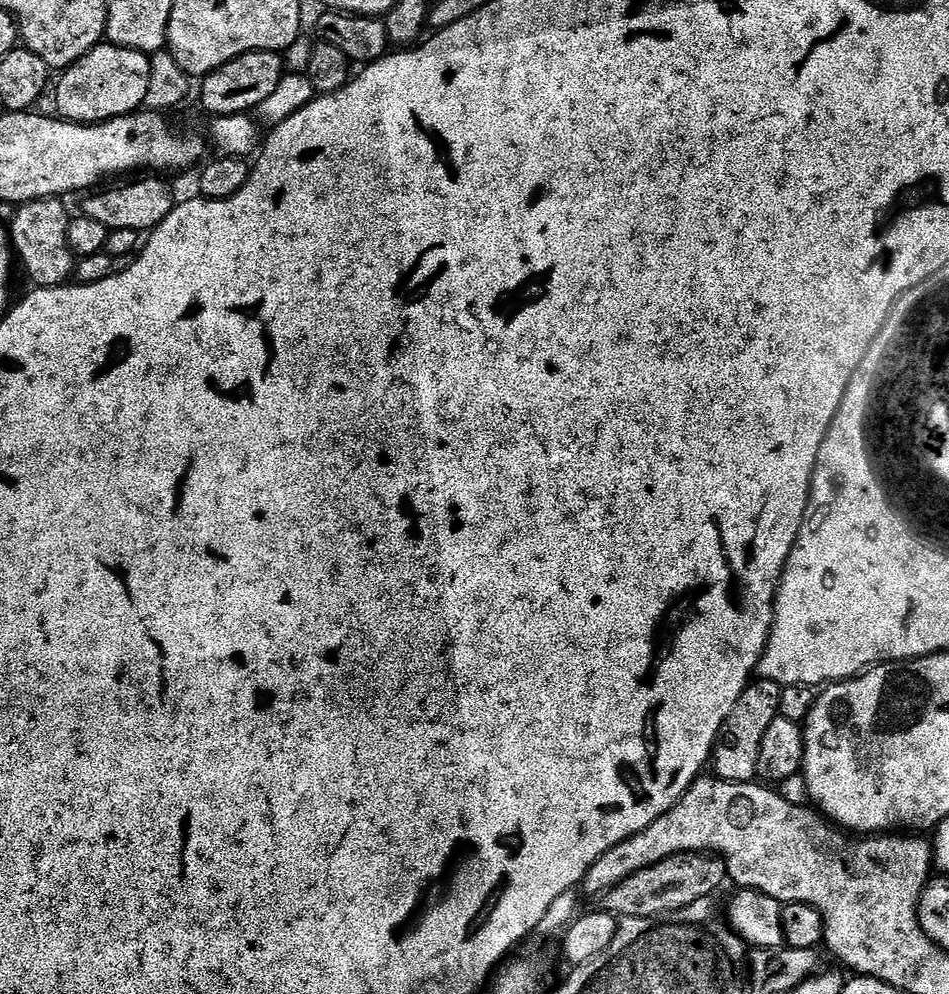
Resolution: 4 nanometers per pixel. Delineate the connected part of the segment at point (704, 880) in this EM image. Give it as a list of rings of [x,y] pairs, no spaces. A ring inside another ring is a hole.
[[[683,852],[654,866],[646,866],[646,870],[638,870],[630,874],[630,878],[626,878],[624,882],[618,882],[614,890],[604,893],[602,908],[617,918],[663,918],[694,902],[715,897],[715,892],[723,884],[726,884],[726,869],[720,857],[702,852]]]

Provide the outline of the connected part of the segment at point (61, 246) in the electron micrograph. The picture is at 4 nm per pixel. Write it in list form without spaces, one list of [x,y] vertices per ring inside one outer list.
[[[49,198],[21,204],[15,209],[16,217],[10,223],[10,243],[37,288],[59,288],[67,285],[74,276],[78,260],[72,255],[66,238],[70,211],[64,203],[63,199]]]

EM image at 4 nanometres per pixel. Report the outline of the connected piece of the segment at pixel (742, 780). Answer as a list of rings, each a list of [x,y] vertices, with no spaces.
[[[753,679],[748,688],[734,702],[734,710],[722,722],[720,732],[716,736],[716,746],[710,757],[711,767],[715,775],[721,780],[729,780],[735,784],[750,784],[757,779],[758,754],[762,750],[762,737],[770,727],[770,722],[780,715],[780,689],[781,685],[772,680]]]

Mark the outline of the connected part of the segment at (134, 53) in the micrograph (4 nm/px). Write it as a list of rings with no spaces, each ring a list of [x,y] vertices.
[[[101,42],[78,62],[59,73],[55,111],[63,119],[78,124],[98,124],[101,120],[135,113],[146,98],[150,70],[151,62],[145,53],[133,48],[119,48],[111,42]]]

